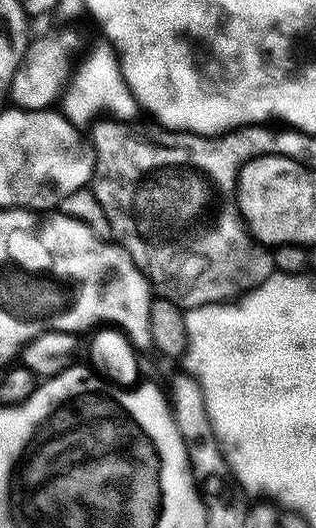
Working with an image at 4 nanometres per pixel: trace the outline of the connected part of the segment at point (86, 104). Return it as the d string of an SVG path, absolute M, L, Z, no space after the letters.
M103 45L96 48L83 64L81 62L77 66L66 90L62 92L60 110L66 120L79 129L93 124L103 113L109 113L113 118L123 121L134 121L140 115L138 97L126 84L120 56L113 47Z

